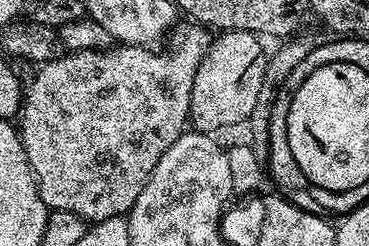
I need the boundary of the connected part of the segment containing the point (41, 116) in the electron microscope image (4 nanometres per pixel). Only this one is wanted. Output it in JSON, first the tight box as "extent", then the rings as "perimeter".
{"extent":[18,22,210,222],"perimeter":[[[195,22],[182,24],[171,33],[172,45],[165,52],[156,52],[160,50],[153,50],[151,47],[138,44],[120,44],[111,48],[95,48],[94,50],[78,50],[77,52],[65,51],[64,55],[39,65],[35,69],[36,77],[33,78],[29,88],[27,85],[22,96],[18,131],[28,164],[32,167],[33,176],[36,177],[38,194],[45,206],[51,211],[70,210],[70,214],[78,214],[86,222],[99,222],[115,216],[124,216],[134,206],[138,194],[142,194],[142,186],[146,186],[154,166],[158,166],[158,158],[162,158],[162,154],[166,154],[166,150],[170,150],[170,146],[174,146],[176,139],[186,131],[186,125],[190,120],[188,111],[190,110],[192,79],[210,43],[210,32],[209,29]]]}

